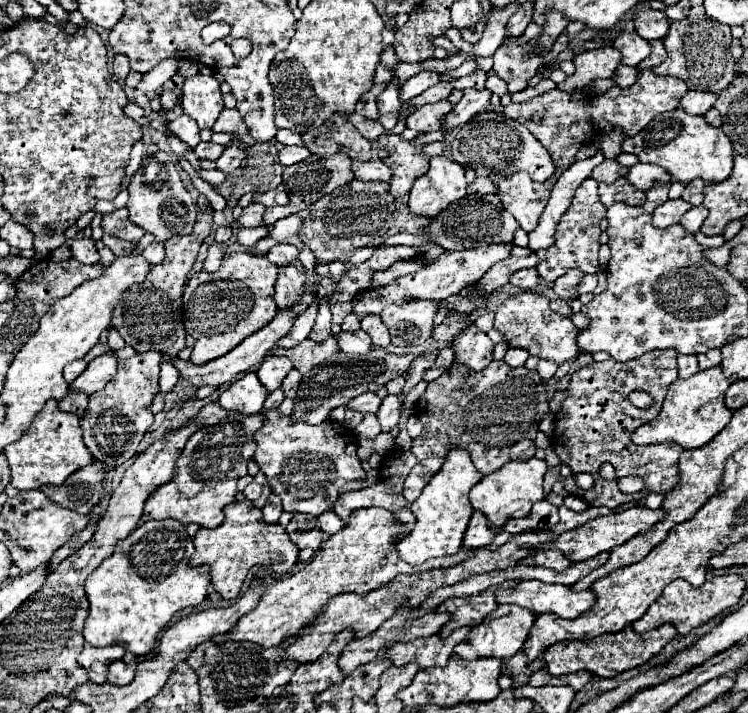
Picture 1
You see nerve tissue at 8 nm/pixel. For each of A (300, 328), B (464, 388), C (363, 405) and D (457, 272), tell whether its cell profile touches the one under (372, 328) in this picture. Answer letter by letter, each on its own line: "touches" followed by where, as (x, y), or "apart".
A: apart
B: apart
C: apart
D: touches (370, 313)

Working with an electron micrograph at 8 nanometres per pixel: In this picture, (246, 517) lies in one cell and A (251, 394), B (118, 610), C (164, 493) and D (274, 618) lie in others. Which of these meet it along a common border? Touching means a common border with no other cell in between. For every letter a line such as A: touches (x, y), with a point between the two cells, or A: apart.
A: apart
B: touches (201, 564)
C: touches (223, 518)
D: touches (282, 575)

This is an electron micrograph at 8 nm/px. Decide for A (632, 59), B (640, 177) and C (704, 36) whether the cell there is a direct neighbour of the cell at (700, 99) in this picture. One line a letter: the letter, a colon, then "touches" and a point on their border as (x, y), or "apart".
A: apart
B: apart
C: touches (704, 90)

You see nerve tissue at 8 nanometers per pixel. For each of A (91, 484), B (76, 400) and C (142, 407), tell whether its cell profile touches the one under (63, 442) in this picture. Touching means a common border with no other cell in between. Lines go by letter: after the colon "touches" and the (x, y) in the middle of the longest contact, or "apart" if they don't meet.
A: touches (69, 475)
B: touches (67, 411)
C: touches (85, 443)

